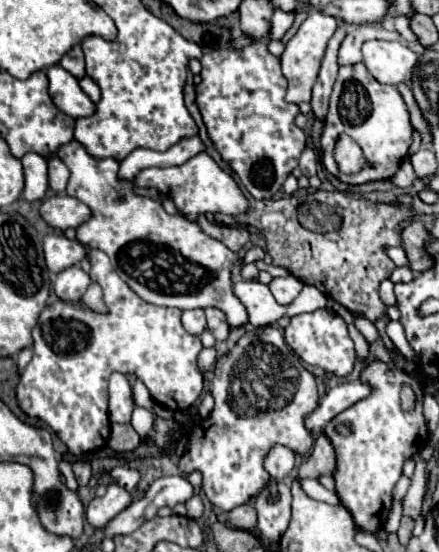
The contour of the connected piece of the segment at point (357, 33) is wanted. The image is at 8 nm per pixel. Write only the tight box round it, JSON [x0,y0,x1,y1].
[338,25,400,65]

